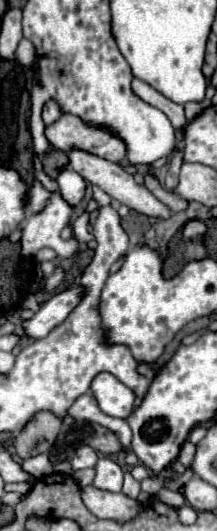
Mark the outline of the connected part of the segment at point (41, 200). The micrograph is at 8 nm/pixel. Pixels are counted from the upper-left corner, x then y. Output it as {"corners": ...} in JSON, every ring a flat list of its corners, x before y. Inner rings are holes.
{"corners":[[37,179,33,181,33,187,31,187,31,193,29,193,29,211,35,215,35,213,41,213,47,199,51,197,51,191,47,191]]}

